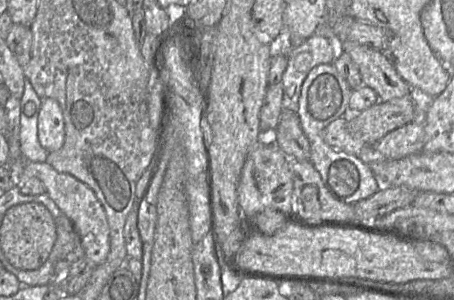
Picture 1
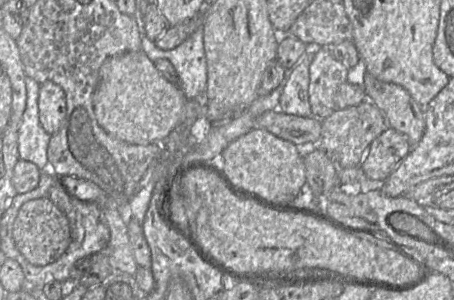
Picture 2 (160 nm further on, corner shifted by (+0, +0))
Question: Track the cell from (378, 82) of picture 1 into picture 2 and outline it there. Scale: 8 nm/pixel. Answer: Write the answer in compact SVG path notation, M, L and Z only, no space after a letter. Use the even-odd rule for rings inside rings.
M366 71L364 90L367 99L385 115L390 128L404 134L413 146L421 140L426 127L424 108L406 89L380 81Z

